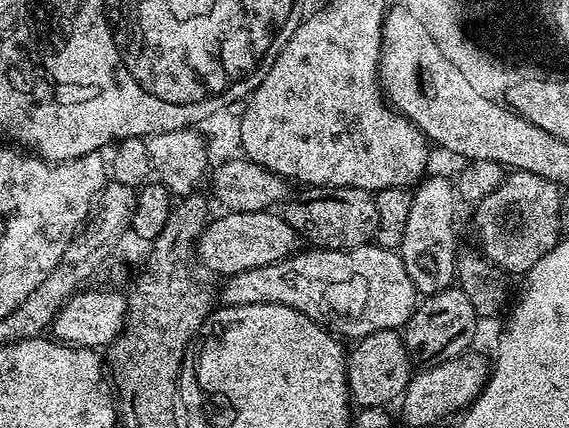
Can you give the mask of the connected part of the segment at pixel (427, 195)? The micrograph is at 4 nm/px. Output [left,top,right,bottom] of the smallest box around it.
[399,175,459,297]

